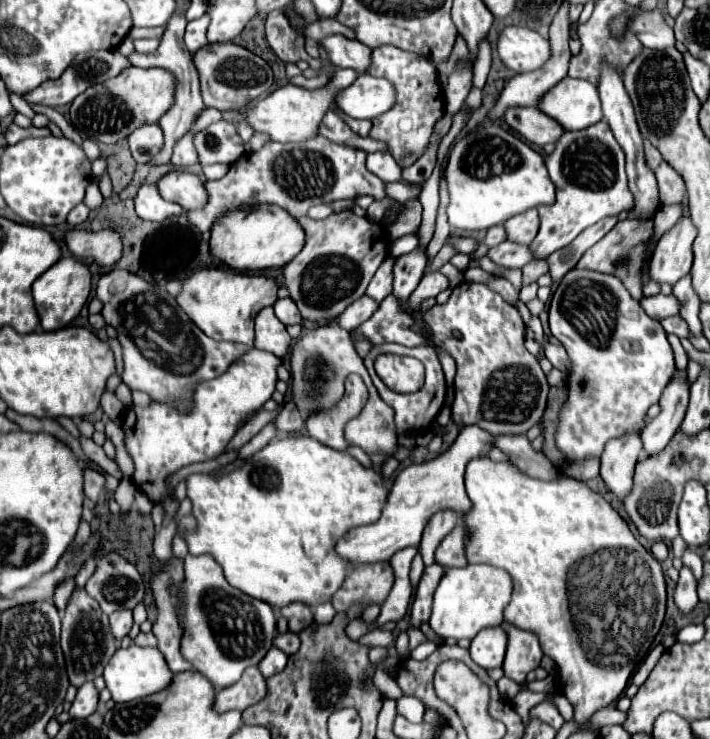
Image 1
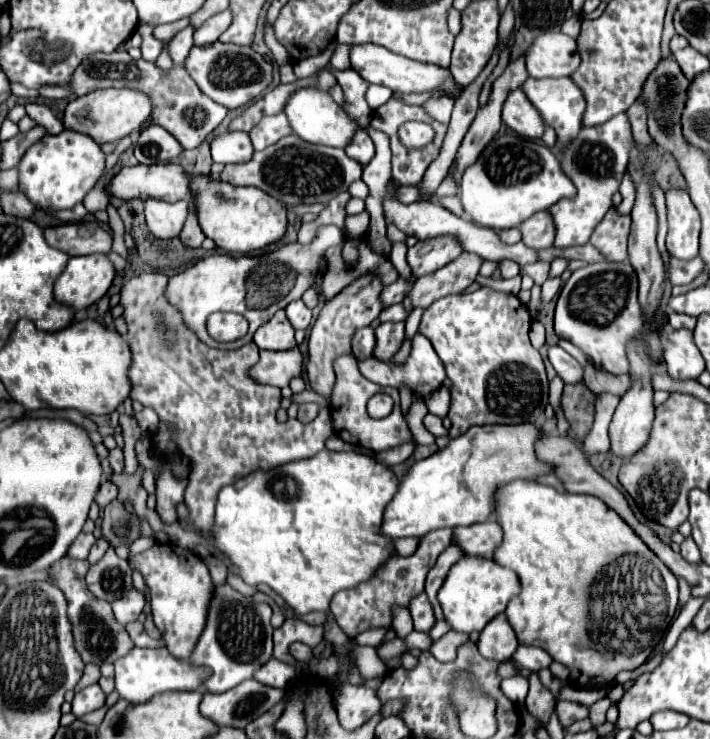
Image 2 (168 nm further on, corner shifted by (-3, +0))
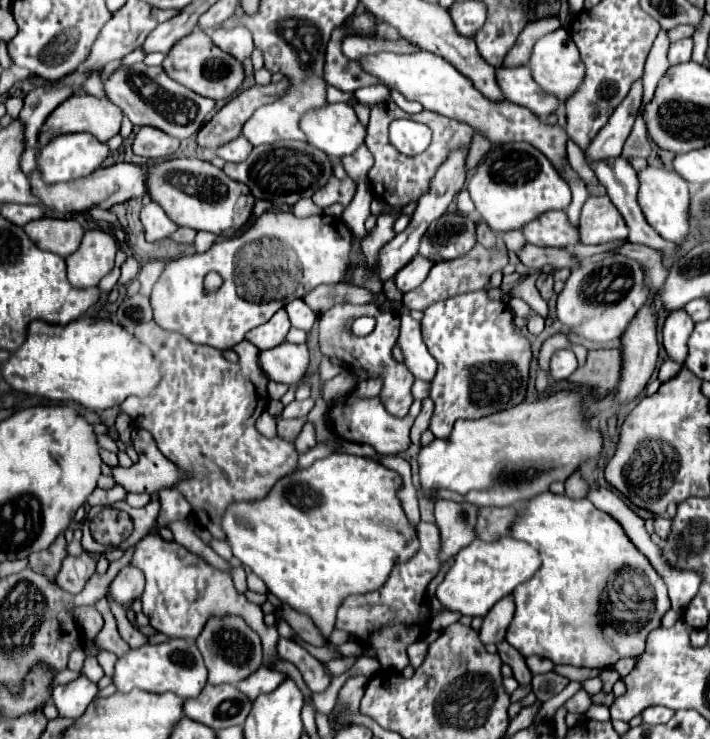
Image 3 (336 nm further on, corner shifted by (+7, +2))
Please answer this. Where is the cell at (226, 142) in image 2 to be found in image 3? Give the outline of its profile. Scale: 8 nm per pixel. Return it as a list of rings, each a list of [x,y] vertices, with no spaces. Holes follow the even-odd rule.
[[[240,136],[240,138],[228,142],[226,146],[218,148],[216,154],[218,154],[220,158],[224,158],[226,162],[244,162],[244,160],[250,156],[252,148],[254,148],[254,146],[252,146],[244,136]]]

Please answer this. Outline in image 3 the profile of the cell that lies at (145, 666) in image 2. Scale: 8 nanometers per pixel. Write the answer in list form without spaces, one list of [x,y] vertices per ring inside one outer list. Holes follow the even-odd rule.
[[[170,638],[162,644],[146,644],[142,648],[130,650],[122,658],[118,658],[114,684],[118,692],[130,692],[134,688],[154,694],[174,692],[182,700],[188,700],[188,698],[196,698],[206,686],[206,666],[194,640]]]

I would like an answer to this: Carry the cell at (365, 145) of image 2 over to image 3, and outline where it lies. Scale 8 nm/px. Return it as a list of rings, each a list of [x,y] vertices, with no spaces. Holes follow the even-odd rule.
[[[362,146],[362,148],[358,148],[358,152],[354,152],[350,156],[344,156],[342,164],[344,164],[346,174],[354,182],[358,182],[358,180],[368,176],[368,170],[372,168],[372,154],[370,154],[370,150],[366,146]]]

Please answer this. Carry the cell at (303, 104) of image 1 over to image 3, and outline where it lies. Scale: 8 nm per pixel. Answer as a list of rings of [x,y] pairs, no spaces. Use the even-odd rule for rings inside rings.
[[[326,104],[324,108],[318,108],[316,112],[308,112],[306,118],[300,122],[304,134],[308,136],[308,142],[322,152],[326,152],[330,158],[344,158],[358,150],[358,146],[364,144],[366,138],[366,126],[358,120],[354,108],[350,104]]]

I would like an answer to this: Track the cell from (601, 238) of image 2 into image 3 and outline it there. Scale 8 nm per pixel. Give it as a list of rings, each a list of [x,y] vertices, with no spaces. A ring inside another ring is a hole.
[[[590,196],[584,202],[578,228],[582,244],[604,244],[628,236],[628,228],[608,196]]]

